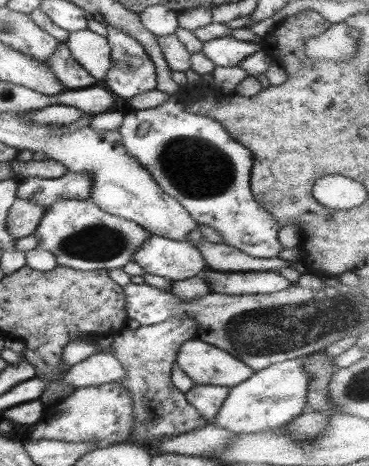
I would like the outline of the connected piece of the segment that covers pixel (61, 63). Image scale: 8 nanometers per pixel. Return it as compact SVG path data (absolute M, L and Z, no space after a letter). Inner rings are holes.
M58 43L56 51L46 59L46 63L65 89L77 90L99 84L80 64L74 63L73 57L61 43Z

